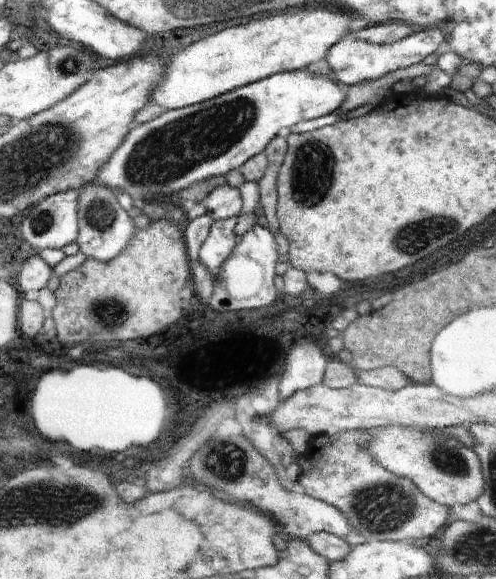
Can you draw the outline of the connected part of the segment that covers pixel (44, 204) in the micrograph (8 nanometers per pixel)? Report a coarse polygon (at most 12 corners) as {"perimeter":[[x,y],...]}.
{"perimeter":[[55,193],[22,215],[21,235],[38,253],[77,237],[77,197]]}

